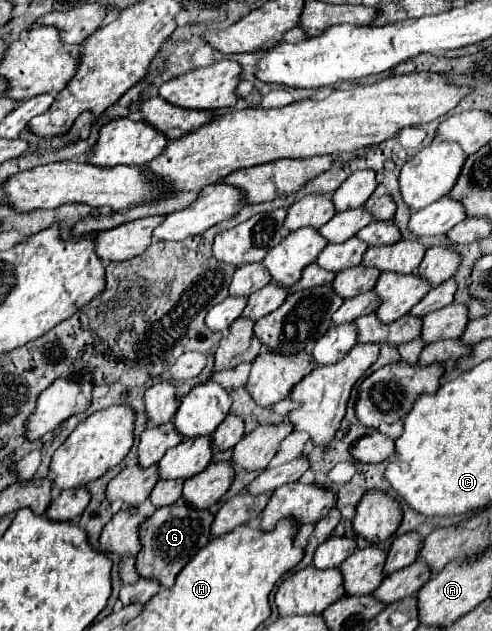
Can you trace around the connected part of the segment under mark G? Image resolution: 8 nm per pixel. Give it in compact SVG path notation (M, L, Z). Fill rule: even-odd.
M183 500L171 506L157 508L147 518L147 524L143 524L143 528L139 530L141 550L137 554L137 568L141 578L157 578L161 580L161 586L171 588L171 584L175 582L179 570L187 564L187 560L191 560L191 556L195 556L195 552L203 548L203 544L207 544L213 518L215 516L209 510L199 510L189 504L185 506Z

